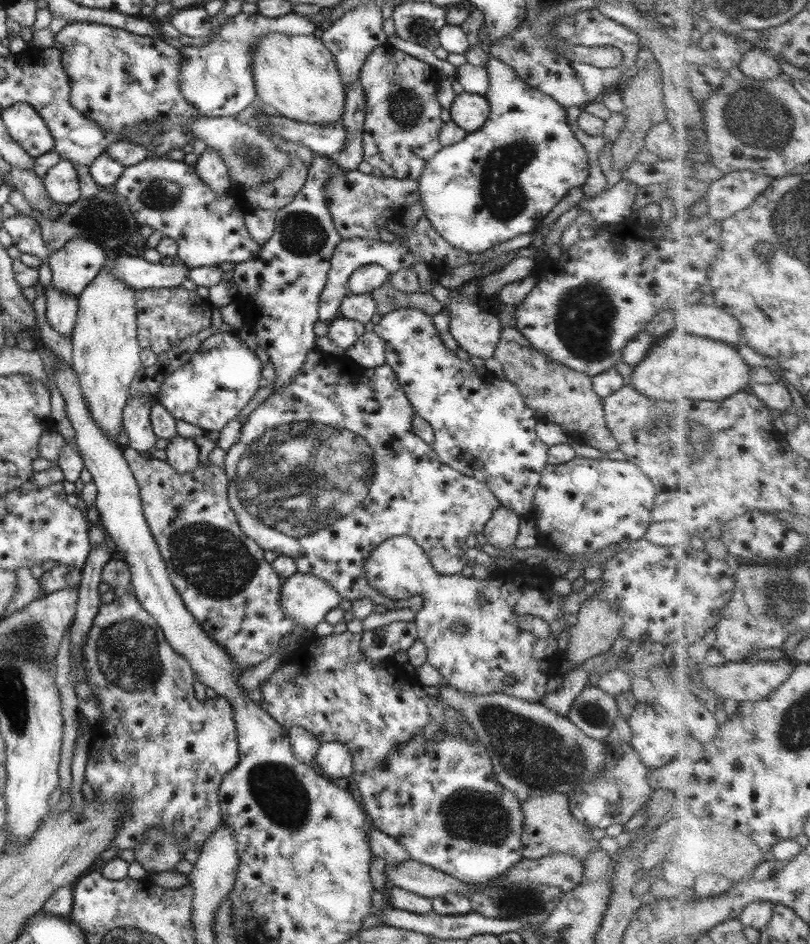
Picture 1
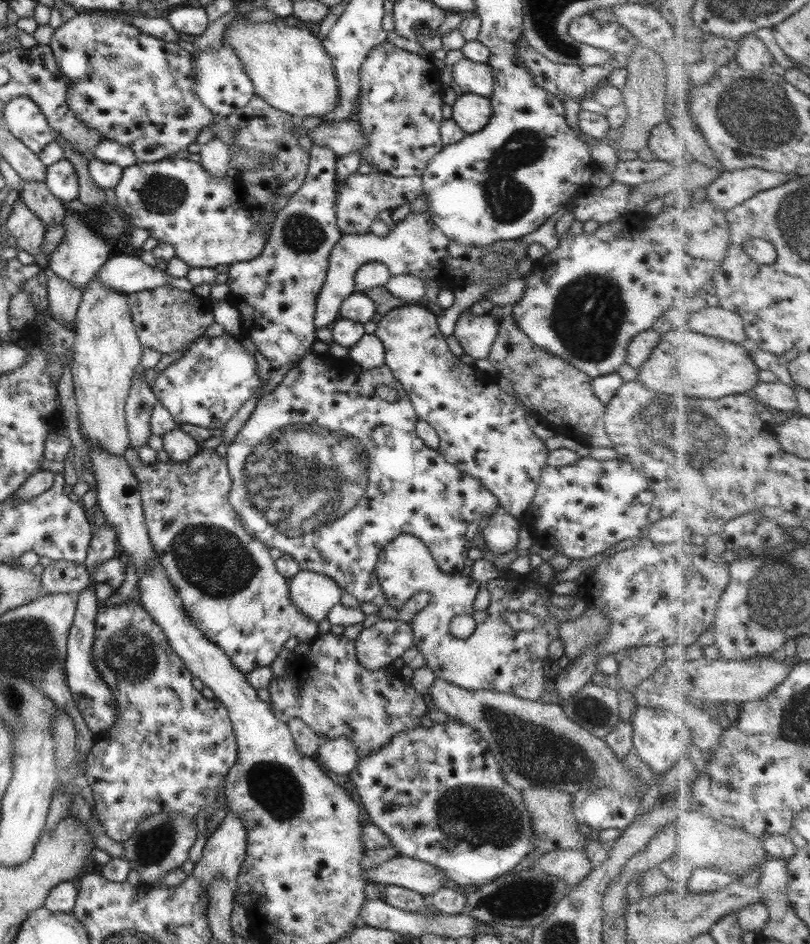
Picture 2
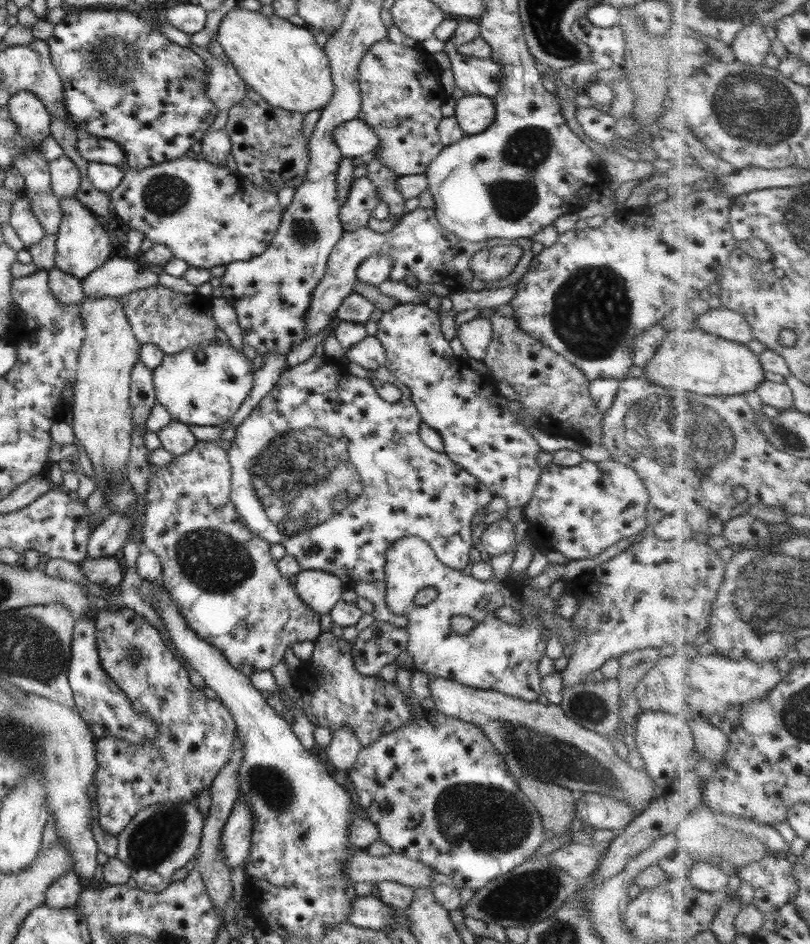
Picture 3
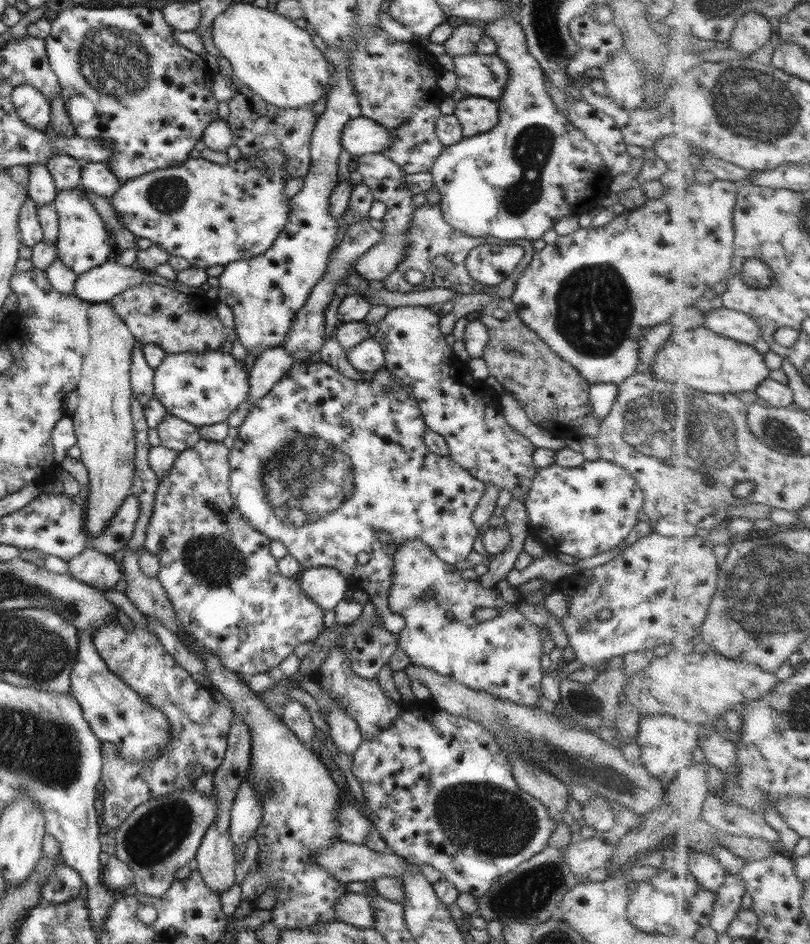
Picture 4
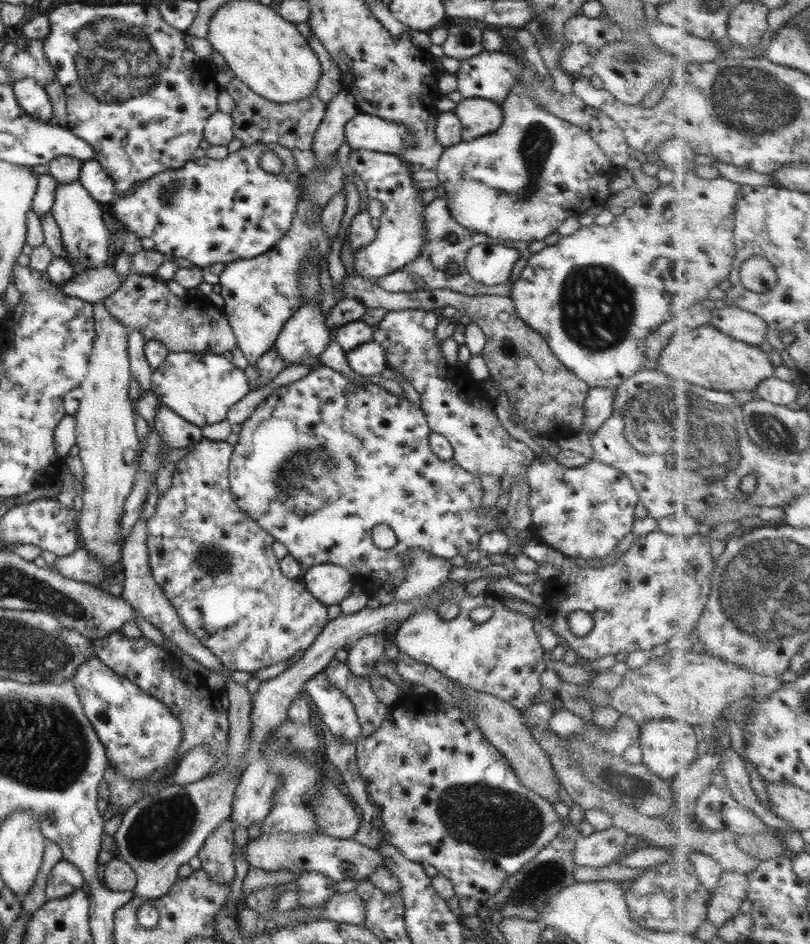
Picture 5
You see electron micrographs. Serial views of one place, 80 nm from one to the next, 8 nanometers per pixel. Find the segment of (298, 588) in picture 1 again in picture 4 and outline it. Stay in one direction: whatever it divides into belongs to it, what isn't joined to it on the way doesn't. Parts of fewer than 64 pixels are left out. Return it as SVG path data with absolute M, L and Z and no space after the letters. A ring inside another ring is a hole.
M317 566L302 571L299 583L301 592L321 610L331 610L343 599L348 590L338 570Z

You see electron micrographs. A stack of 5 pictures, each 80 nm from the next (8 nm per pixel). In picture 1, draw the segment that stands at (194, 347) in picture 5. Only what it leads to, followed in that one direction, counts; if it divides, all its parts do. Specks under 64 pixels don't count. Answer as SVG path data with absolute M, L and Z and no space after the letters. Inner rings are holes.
M182 287L171 289L137 290L133 294L135 300L136 338L142 349L155 354L171 350L179 342L199 330L211 326L212 306L207 299L199 298L195 291Z

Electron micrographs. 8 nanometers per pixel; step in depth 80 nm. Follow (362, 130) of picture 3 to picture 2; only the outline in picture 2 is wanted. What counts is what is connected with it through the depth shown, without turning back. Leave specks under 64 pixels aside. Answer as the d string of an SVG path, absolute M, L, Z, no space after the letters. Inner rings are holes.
M321 122L306 132L309 140L317 146L328 148L336 156L359 151L366 145L360 126L354 122Z

